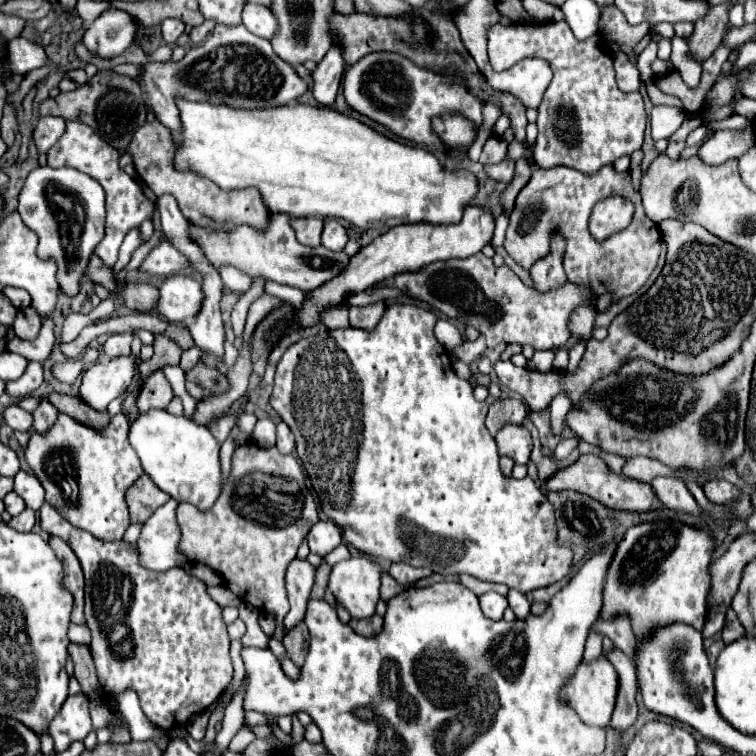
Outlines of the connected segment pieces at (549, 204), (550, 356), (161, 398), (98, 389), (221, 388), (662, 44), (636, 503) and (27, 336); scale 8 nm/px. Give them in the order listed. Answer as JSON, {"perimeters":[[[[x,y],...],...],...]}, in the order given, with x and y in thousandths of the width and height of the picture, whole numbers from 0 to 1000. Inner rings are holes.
{"perimeters":[[[[810,220],[794,222],[788,233],[767,233],[767,228],[757,222],[706,222],[701,241],[688,251],[683,262],[683,272],[675,283],[675,296],[669,304],[667,331],[675,341],[680,341],[690,354],[701,354],[709,344],[725,336],[725,315],[728,304],[738,299],[738,304],[749,312],[749,336],[746,336],[746,357],[754,373],[780,376],[791,389],[799,384],[812,384],[812,397],[839,389],[862,357],[868,354],[873,339],[873,304],[862,291],[854,288],[847,257],[836,249],[828,228],[812,228]],[[807,259],[825,259],[839,270],[839,288],[831,302],[807,312],[802,320],[788,320],[778,307],[778,288],[788,267],[802,265]]],[[[717,463],[717,466],[706,468],[706,474],[698,479],[698,487],[712,489],[712,492],[725,492],[725,489],[730,489],[730,479],[733,479],[733,466]]],[[[201,492],[190,500],[185,516],[183,516],[183,526],[180,526],[180,537],[185,545],[196,542],[196,540],[220,540],[220,534],[228,529],[228,513],[222,508],[222,503],[217,500],[214,492]]],[[[172,471],[151,474],[143,481],[124,481],[108,497],[108,511],[103,516],[103,526],[135,545],[140,537],[164,521],[177,497],[177,481]]],[[[265,479],[246,492],[246,516],[249,521],[265,532],[275,524],[288,524],[302,516],[302,497],[291,495],[283,487],[265,487]]],[[[860,34],[860,50],[870,56],[870,77],[873,79],[884,79],[886,77],[886,53],[881,53],[870,42],[865,42],[862,34]]],[[[775,601],[767,603],[767,608],[741,624],[735,624],[725,638],[722,646],[728,651],[741,651],[741,648],[762,648],[767,653],[775,653],[786,661],[791,661],[794,667],[810,672],[810,675],[825,675],[825,677],[860,677],[860,675],[876,675],[878,667],[873,664],[873,659],[868,656],[868,651],[862,648],[860,640],[847,638],[847,635],[831,635],[823,632],[820,627],[810,627],[804,622],[804,616],[796,611],[796,606],[786,603],[786,601]]],[[[42,405],[24,410],[17,433],[22,446],[30,450],[45,450],[54,434],[54,419]]]]}

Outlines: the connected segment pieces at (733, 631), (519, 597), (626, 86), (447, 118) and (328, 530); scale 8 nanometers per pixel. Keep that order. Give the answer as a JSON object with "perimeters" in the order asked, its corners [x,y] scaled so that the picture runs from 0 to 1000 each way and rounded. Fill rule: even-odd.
{"perimeters":[[[[963,804],[963,810],[960,810],[960,828],[955,831],[955,847],[960,852],[966,852],[966,849],[971,849],[971,847],[976,847],[981,841],[984,841],[984,828],[974,817],[974,810],[968,804]]],[[[675,780],[672,783],[672,796],[675,796],[675,804],[680,807],[683,817],[696,817],[701,812],[701,796],[696,794],[693,786],[688,786],[683,780]]],[[[812,71],[812,93],[817,116],[825,122],[847,122],[847,103],[841,87],[833,82],[828,71]]],[[[593,148],[585,153],[577,153],[571,159],[571,172],[582,185],[595,196],[622,196],[630,185],[627,161],[611,153],[608,148]]],[[[421,688],[407,706],[407,722],[413,733],[431,735],[452,717],[450,698],[437,688]]]]}

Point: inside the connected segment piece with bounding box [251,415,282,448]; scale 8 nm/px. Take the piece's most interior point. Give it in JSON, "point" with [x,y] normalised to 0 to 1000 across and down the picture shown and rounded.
{"point":[344,575]}

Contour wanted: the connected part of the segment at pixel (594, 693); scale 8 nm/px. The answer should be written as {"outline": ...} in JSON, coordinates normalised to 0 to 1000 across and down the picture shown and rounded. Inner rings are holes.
{"outline":[[[794,868],[788,876],[780,878],[767,878],[767,884],[762,886],[762,892],[757,894],[757,899],[749,905],[746,910],[746,923],[757,931],[757,937],[762,937],[765,947],[780,960],[804,960],[807,947],[812,942],[815,934],[815,921],[817,921],[817,892],[812,886],[810,878],[804,878],[804,873],[799,868]]]}

